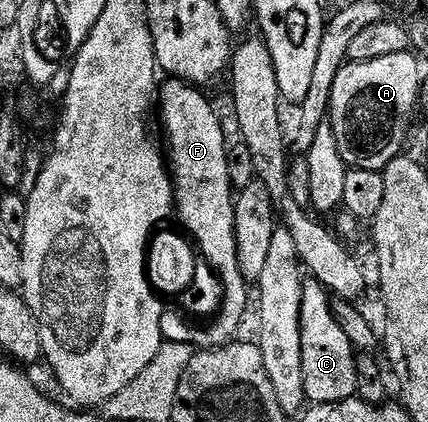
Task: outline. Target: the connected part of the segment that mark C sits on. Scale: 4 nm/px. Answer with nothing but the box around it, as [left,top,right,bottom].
[301,277,358,404]

